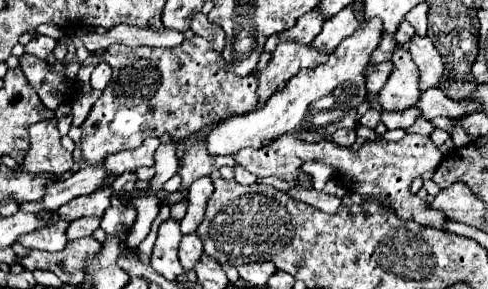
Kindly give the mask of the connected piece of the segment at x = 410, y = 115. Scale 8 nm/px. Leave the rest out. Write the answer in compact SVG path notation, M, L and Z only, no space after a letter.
M417 107L405 109L403 113L387 113L383 111L381 121L387 125L387 129L409 129L417 117L421 117L421 111L417 111Z

